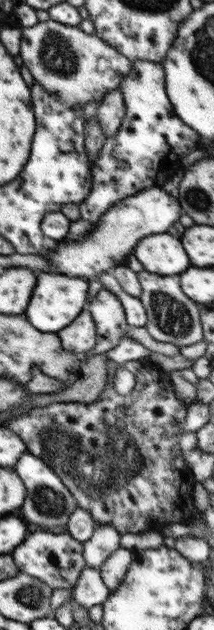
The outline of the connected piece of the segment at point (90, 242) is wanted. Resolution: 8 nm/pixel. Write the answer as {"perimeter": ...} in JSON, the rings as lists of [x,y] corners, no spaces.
{"perimeter":[[[152,187],[140,191],[116,203],[97,222],[97,226],[81,240],[59,241],[62,244],[53,249],[56,252],[50,258],[50,262],[58,274],[88,280],[94,279],[95,276],[111,272],[114,267],[124,264],[141,238],[151,234],[166,233],[166,230],[180,218],[180,214],[182,214],[182,210],[180,210],[178,200],[174,200],[174,197],[162,187]]]}

